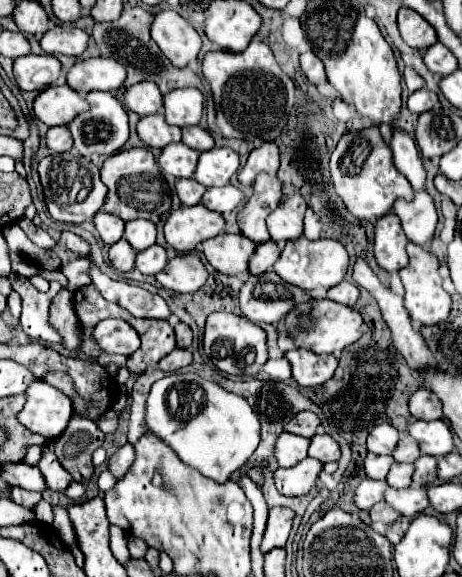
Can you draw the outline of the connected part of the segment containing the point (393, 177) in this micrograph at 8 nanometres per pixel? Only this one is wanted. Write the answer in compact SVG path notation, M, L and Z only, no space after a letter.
M377 126L363 128L361 132L345 132L331 156L329 166L337 194L343 198L349 212L359 220L377 220L391 210L397 198L413 198L413 188L409 180L395 168L391 148L385 144Z

